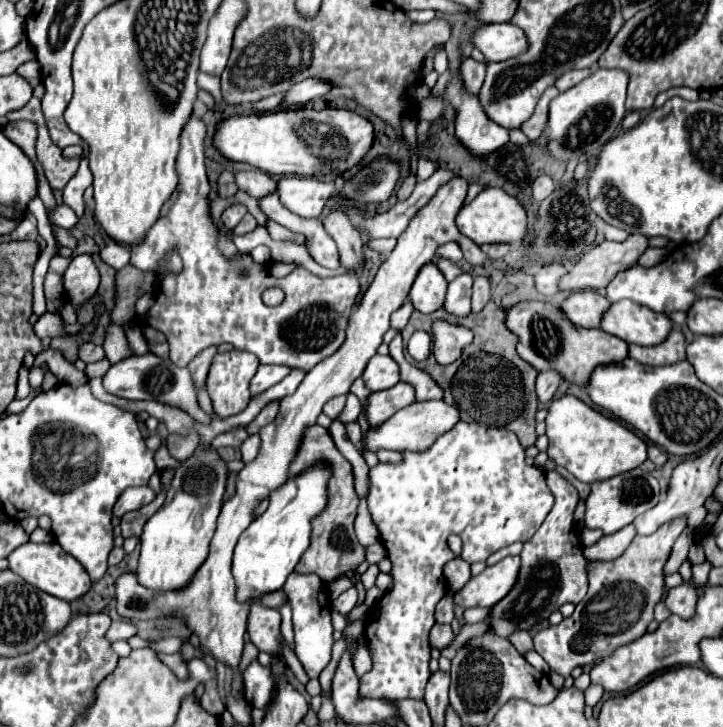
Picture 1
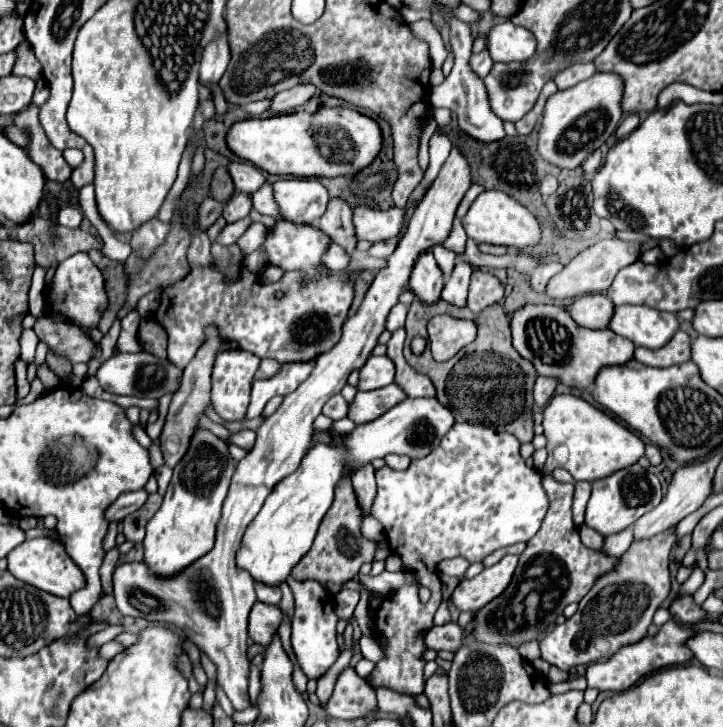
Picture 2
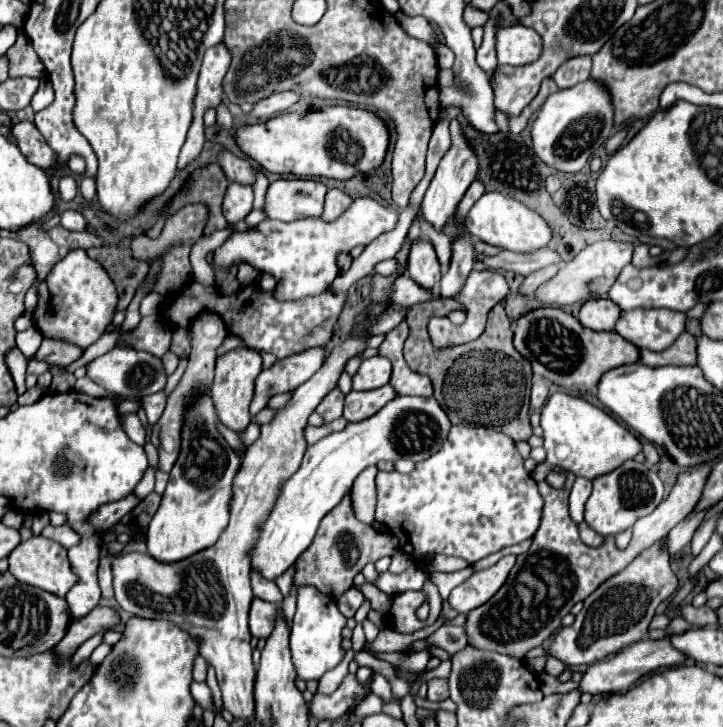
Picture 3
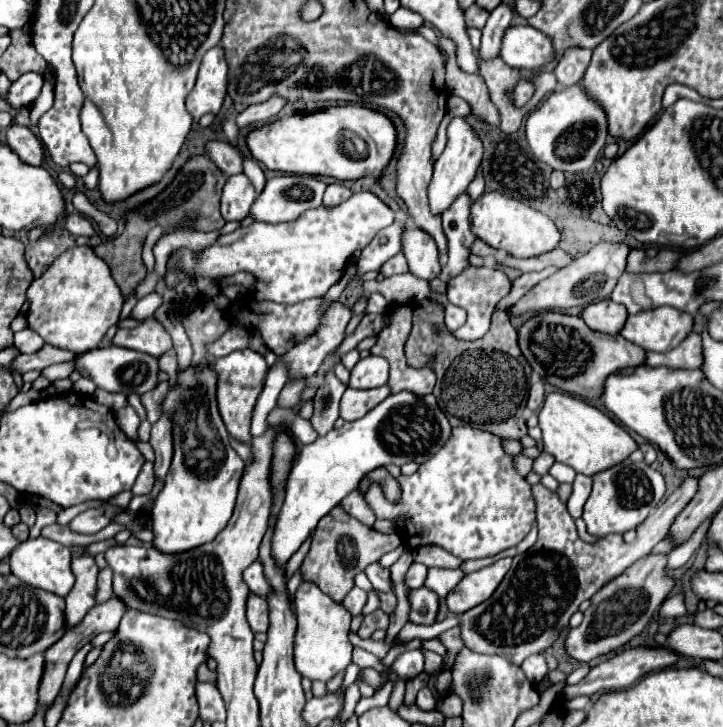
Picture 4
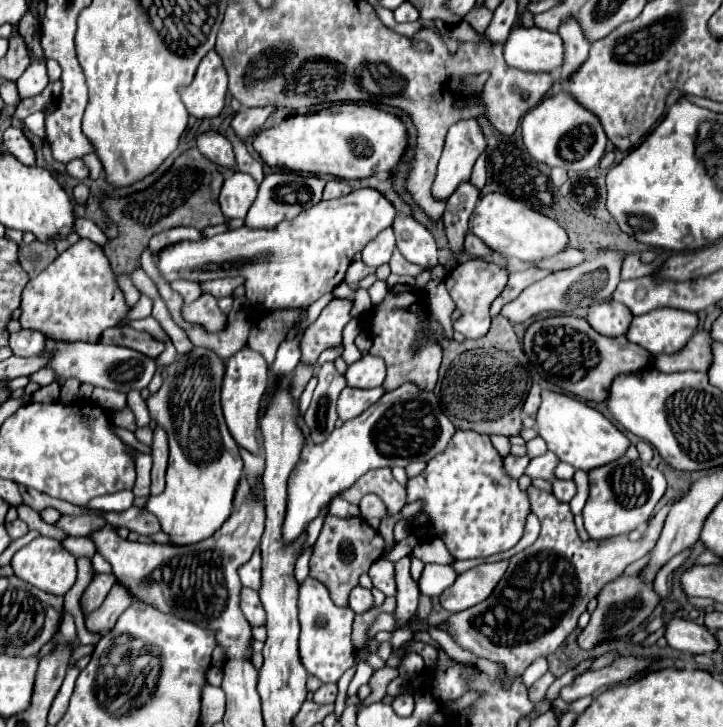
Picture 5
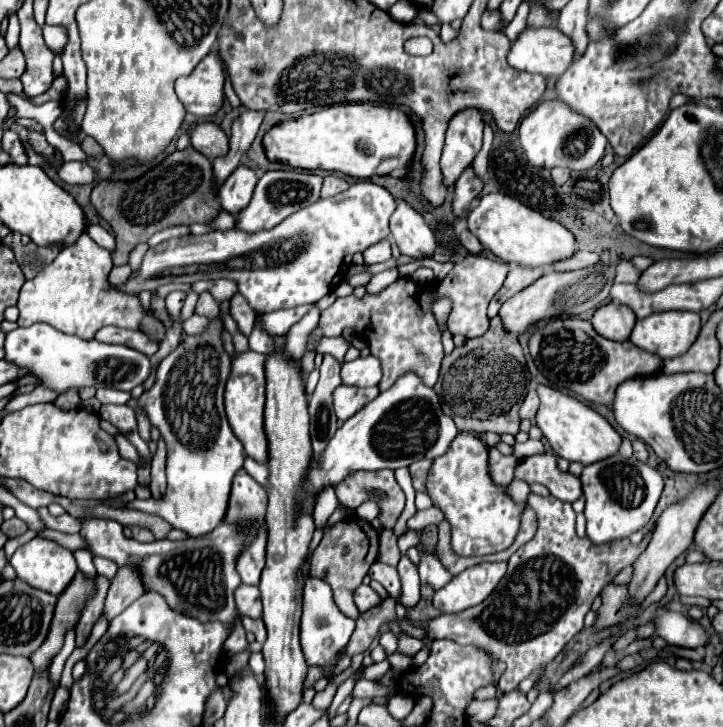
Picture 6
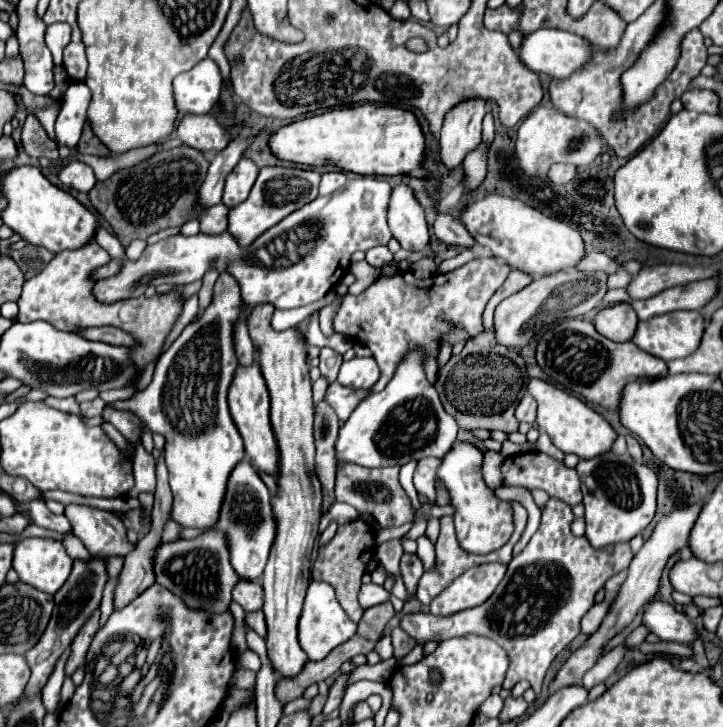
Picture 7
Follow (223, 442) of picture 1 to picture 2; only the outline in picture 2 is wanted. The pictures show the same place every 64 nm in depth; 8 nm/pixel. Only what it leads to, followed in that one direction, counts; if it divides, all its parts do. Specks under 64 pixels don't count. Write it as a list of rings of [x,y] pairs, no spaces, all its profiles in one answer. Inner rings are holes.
[[[242,430],[242,432],[236,432],[236,434],[232,434],[228,440],[224,440],[226,444],[236,444],[236,446],[240,446],[240,448],[250,448],[252,444],[254,444],[254,440],[256,440],[256,434],[254,432],[250,432],[250,430]]]

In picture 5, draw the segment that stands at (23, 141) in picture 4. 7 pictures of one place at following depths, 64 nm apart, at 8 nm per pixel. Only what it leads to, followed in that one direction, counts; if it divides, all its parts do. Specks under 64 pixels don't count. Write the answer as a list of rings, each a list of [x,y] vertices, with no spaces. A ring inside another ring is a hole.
[[[8,128],[4,132],[4,148],[10,154],[14,154],[22,164],[28,164],[28,166],[36,164],[36,152],[20,128]]]

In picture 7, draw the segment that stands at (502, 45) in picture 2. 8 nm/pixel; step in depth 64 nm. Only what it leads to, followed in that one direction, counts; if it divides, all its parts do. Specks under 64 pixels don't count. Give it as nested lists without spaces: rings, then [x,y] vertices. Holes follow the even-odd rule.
[[[540,28],[532,34],[526,34],[518,50],[518,58],[528,70],[542,72],[552,78],[568,78],[572,70],[578,70],[588,60],[588,54],[590,54],[590,46],[586,40],[582,40],[582,36],[554,28]]]

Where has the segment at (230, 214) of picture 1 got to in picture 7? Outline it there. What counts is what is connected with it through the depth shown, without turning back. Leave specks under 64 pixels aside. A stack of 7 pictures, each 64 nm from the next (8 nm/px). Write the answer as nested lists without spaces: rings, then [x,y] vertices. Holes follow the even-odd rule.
[[[242,158],[236,164],[236,170],[232,170],[232,174],[228,174],[226,178],[222,204],[226,204],[228,208],[236,208],[238,204],[242,204],[248,198],[256,182],[256,176],[258,176],[258,166],[252,160]]]

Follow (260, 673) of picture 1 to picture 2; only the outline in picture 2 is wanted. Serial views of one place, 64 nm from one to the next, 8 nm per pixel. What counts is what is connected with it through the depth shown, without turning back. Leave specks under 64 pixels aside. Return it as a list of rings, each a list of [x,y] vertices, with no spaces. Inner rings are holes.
[[[252,664],[252,666],[250,666],[250,688],[248,688],[248,694],[250,694],[252,704],[256,704],[260,692],[262,692],[262,684],[260,684],[260,668]]]

